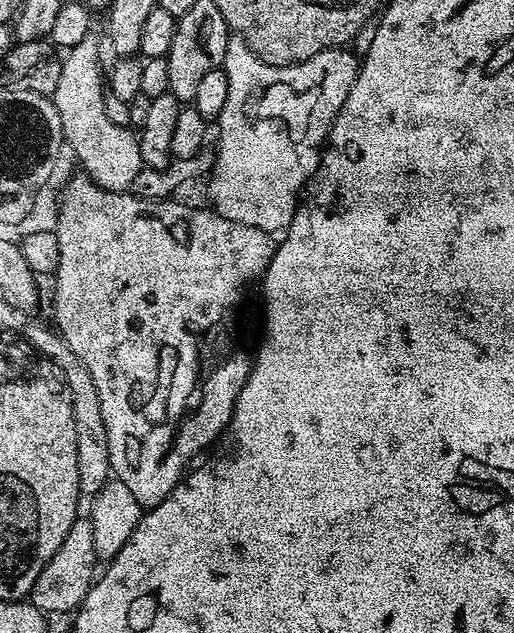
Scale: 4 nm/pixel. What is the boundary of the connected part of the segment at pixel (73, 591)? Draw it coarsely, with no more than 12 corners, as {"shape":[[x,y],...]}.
{"shape":[[78,518],[34,582],[30,603],[75,613],[96,583],[91,519]]}

